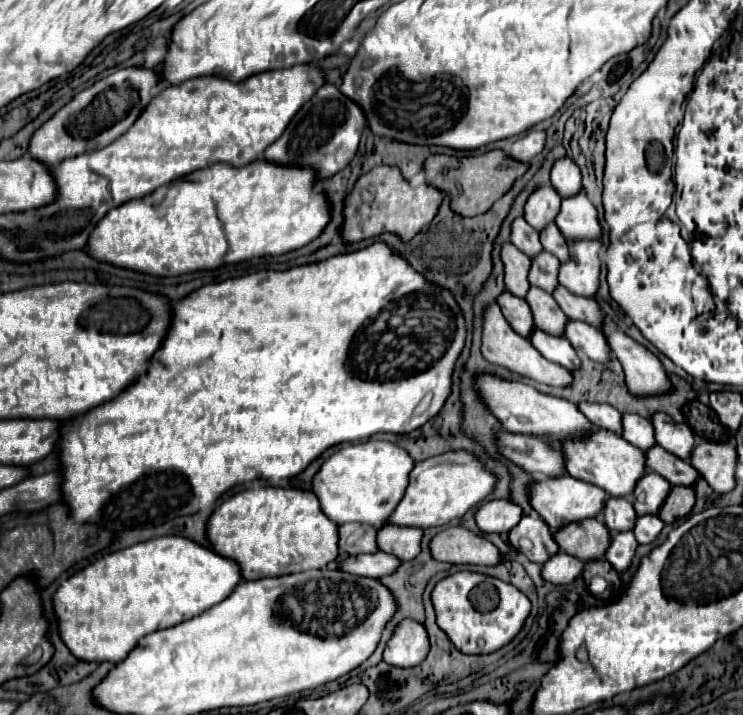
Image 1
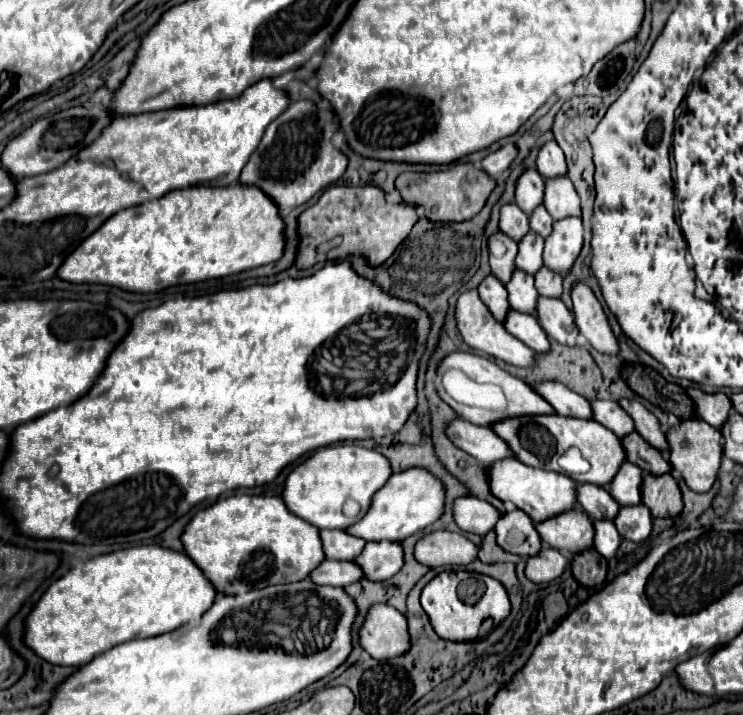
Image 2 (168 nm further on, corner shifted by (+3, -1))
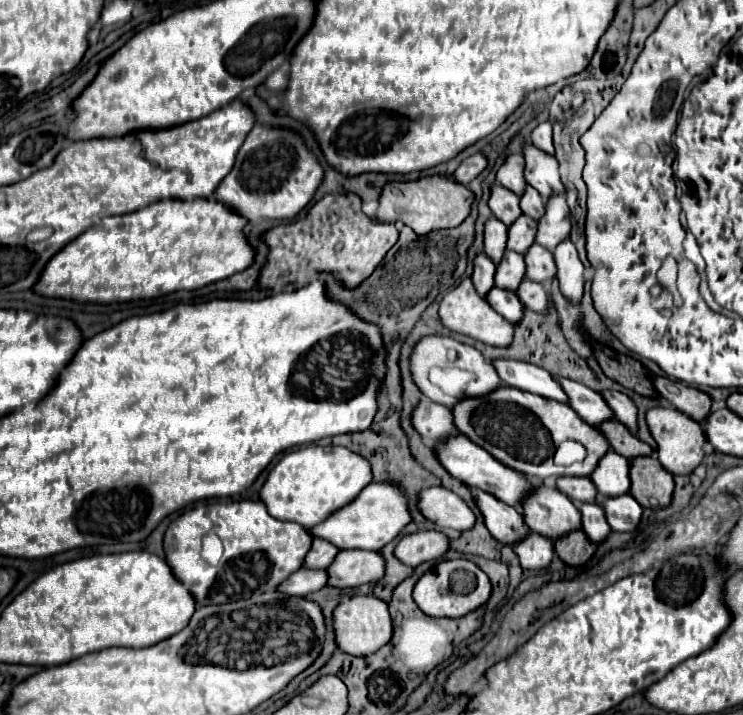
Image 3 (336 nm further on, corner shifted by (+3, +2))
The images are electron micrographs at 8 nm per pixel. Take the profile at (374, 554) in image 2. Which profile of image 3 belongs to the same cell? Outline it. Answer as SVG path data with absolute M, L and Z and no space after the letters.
M340 551L328 567L328 585L346 589L384 577L384 559L376 551Z

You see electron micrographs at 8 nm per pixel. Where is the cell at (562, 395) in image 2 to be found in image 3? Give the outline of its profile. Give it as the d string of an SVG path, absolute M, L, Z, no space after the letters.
M494 359L492 365L498 377L510 387L518 387L518 389L524 389L524 391L530 391L548 399L562 401L562 403L568 401L560 383L556 383L554 377L546 369L540 369L526 361L512 361L512 359Z

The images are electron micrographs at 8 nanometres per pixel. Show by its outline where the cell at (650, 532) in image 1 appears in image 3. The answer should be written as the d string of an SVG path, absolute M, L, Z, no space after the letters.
M624 493L620 497L602 499L600 505L604 509L606 521L608 521L612 531L632 531L632 529L636 529L640 515L642 515L642 507L630 493Z

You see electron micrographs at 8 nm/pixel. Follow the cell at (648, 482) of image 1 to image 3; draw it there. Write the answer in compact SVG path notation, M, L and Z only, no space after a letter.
M608 451L602 459L600 465L596 465L592 473L592 481L600 493L600 497L618 497L620 493L630 491L630 467L628 459L620 457L614 451Z

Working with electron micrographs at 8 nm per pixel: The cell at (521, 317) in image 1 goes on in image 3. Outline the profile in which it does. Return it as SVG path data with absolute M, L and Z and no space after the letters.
M482 251L474 257L474 273L472 273L472 283L476 291L486 297L486 293L494 287L494 271L496 265L492 263L490 257L486 257Z

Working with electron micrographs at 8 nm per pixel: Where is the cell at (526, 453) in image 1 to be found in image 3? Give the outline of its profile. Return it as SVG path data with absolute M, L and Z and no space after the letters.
M422 397L412 411L412 427L418 431L418 435L422 437L422 443L428 447L458 433L458 429L454 427L450 409L426 397Z

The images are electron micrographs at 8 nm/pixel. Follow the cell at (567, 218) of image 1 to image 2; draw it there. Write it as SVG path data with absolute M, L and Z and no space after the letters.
M568 176L546 180L546 196L544 206L554 220L564 220L568 216L582 218L580 196Z

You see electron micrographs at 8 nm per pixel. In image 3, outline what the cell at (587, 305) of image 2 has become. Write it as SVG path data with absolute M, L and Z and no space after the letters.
M570 239L560 241L560 245L554 251L554 261L556 261L556 277L560 281L560 291L564 293L566 299L580 303L582 299L582 289L584 289L584 277L582 277L582 263L578 259L576 247Z

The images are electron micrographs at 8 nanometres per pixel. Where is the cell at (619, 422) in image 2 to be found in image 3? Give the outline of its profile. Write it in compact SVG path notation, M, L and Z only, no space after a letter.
M556 377L556 381L560 381L560 387L564 389L564 393L568 393L568 405L588 425L598 425L598 423L614 417L610 407L606 405L606 401L590 387L576 383L572 379L564 379L564 377Z

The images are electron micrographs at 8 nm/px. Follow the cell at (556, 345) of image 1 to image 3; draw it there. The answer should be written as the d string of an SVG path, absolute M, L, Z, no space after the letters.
M492 287L486 301L490 303L490 307L494 311L498 311L502 317L506 317L510 323L518 323L522 317L522 303L518 299L516 293L500 289L500 287Z

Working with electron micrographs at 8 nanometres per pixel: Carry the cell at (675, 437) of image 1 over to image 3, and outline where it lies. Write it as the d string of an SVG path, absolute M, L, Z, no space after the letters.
M602 391L600 395L612 409L614 417L634 433L636 431L636 407L634 407L632 399L620 391Z

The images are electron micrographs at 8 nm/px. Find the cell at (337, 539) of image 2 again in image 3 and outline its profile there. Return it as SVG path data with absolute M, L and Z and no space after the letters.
M314 539L308 555L304 557L302 567L306 567L306 569L326 569L334 561L336 553L338 553L338 549L334 545L330 545L328 541Z

